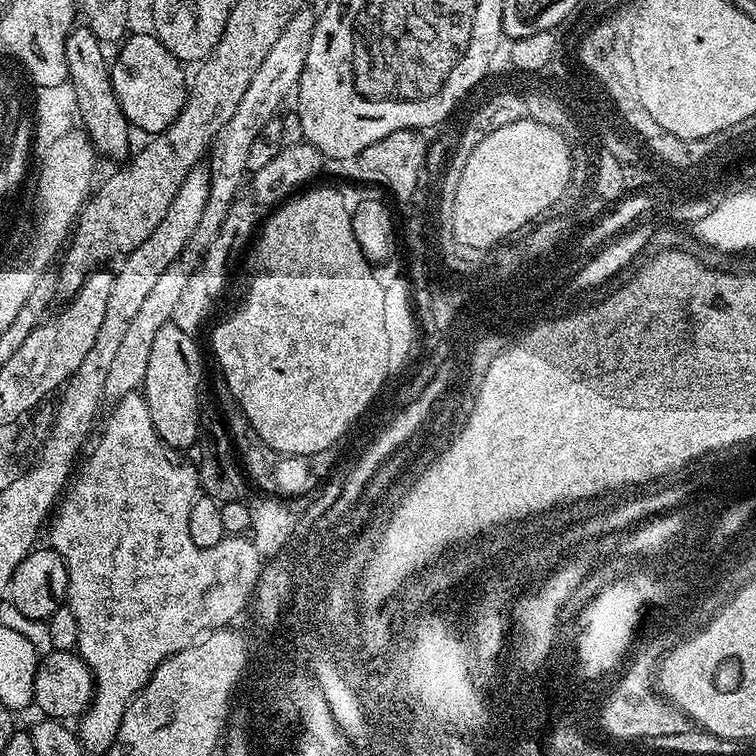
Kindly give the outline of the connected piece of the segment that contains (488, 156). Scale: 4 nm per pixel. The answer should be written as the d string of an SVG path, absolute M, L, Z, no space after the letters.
M525 118L493 132L485 131L479 137L479 149L474 161L465 164L465 181L459 188L460 197L457 199L457 233L462 234L462 239L468 240L470 245L492 247L498 236L504 236L504 232L512 232L516 224L524 224L524 220L528 220L532 212L540 212L544 204L552 204L552 200L560 196L564 180L570 180L568 159L571 157L572 150L567 137L542 121Z

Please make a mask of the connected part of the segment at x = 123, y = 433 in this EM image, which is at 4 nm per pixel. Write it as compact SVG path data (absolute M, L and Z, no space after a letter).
M139 391L126 394L121 400L115 401L111 405L112 413L104 420L104 429L100 432L100 437L96 440L96 445L92 448L92 453L88 457L85 455L79 461L78 467L74 472L74 479L70 487L63 493L58 507L50 520L50 527L47 529L47 543L55 552L66 562L68 571L68 599L66 607L74 614L74 622L78 622L78 642L75 651L84 659L86 666L92 672L92 703L89 704L84 715L79 717L78 737L88 754L104 754L115 740L119 727L122 724L123 715L126 714L127 707L130 706L136 695L148 684L149 678L154 674L155 668L163 660L178 654L179 651L186 650L196 643L205 634L212 633L217 629L227 629L240 615L244 608L249 607L253 599L253 592L259 581L262 567L262 553L253 544L251 539L244 536L225 535L222 542L213 548L199 548L194 546L194 541L190 538L190 510L194 507L194 502L202 495L200 487L200 473L195 463L187 464L184 460L179 460L177 453L168 445L162 442L158 430L154 430L154 422L150 418L150 410L146 406L143 395Z

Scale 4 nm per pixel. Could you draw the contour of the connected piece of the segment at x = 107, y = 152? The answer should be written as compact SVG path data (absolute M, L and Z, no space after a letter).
M87 26L73 27L71 34L66 38L66 62L68 63L68 80L77 92L77 110L79 119L82 121L83 131L88 133L92 140L92 147L101 157L109 156L112 160L127 161L130 156L128 147L132 144L133 133L126 114L122 114L122 106L118 106L118 98L112 89L112 69L109 57L104 57L105 45L100 43L99 38L90 31Z

